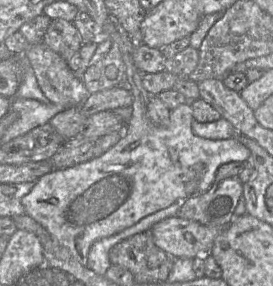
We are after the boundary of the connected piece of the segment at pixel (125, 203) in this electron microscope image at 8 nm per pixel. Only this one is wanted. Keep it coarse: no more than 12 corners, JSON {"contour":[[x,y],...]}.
{"contour":[[113,19],[133,96],[122,138],[43,175],[26,214],[86,267],[93,243],[207,192],[247,162],[236,136],[167,127]]}

